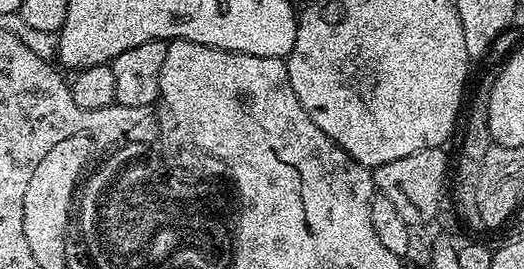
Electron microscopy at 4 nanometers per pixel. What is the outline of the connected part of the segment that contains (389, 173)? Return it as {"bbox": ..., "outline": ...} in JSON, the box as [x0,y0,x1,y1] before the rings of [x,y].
{"bbox":[372,146,451,228],"outline":[[[439,146],[423,148],[419,152],[411,152],[411,156],[387,160],[387,164],[372,167],[374,191],[387,196],[387,200],[391,200],[399,216],[403,216],[403,220],[411,228],[427,225],[441,210],[441,193],[444,190],[446,193],[447,179],[451,174],[451,158],[445,152]]]}

